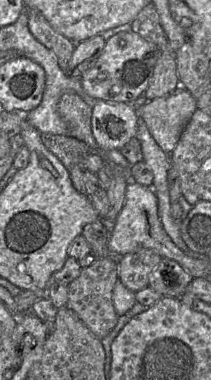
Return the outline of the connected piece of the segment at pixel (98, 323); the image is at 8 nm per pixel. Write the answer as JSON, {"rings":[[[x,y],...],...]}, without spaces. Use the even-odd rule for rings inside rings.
{"rings":[[[112,257],[94,258],[92,263],[81,268],[80,274],[68,286],[67,307],[72,309],[79,319],[98,338],[102,339],[116,326],[118,314],[115,311],[112,294],[118,280],[118,262]]]}

